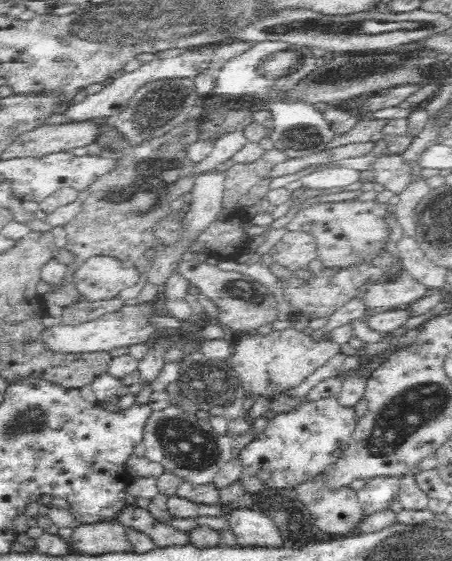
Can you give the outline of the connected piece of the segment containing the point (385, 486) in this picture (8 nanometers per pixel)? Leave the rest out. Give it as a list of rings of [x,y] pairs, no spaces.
[[[377,476],[366,479],[363,488],[356,493],[365,514],[387,508],[398,498],[399,477]]]

